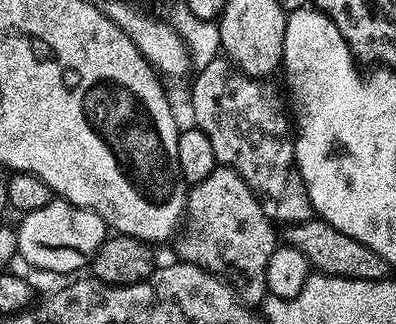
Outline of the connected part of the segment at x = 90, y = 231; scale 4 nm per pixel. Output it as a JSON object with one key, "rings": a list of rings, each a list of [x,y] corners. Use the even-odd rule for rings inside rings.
{"rings":[[[58,197],[52,198],[51,203],[45,205],[45,209],[33,209],[33,213],[23,215],[20,220],[20,223],[17,223],[19,232],[18,258],[24,259],[29,266],[36,267],[39,271],[56,271],[59,275],[67,275],[70,271],[79,271],[82,267],[84,270],[95,256],[96,249],[109,235],[108,225],[100,215]]]}

